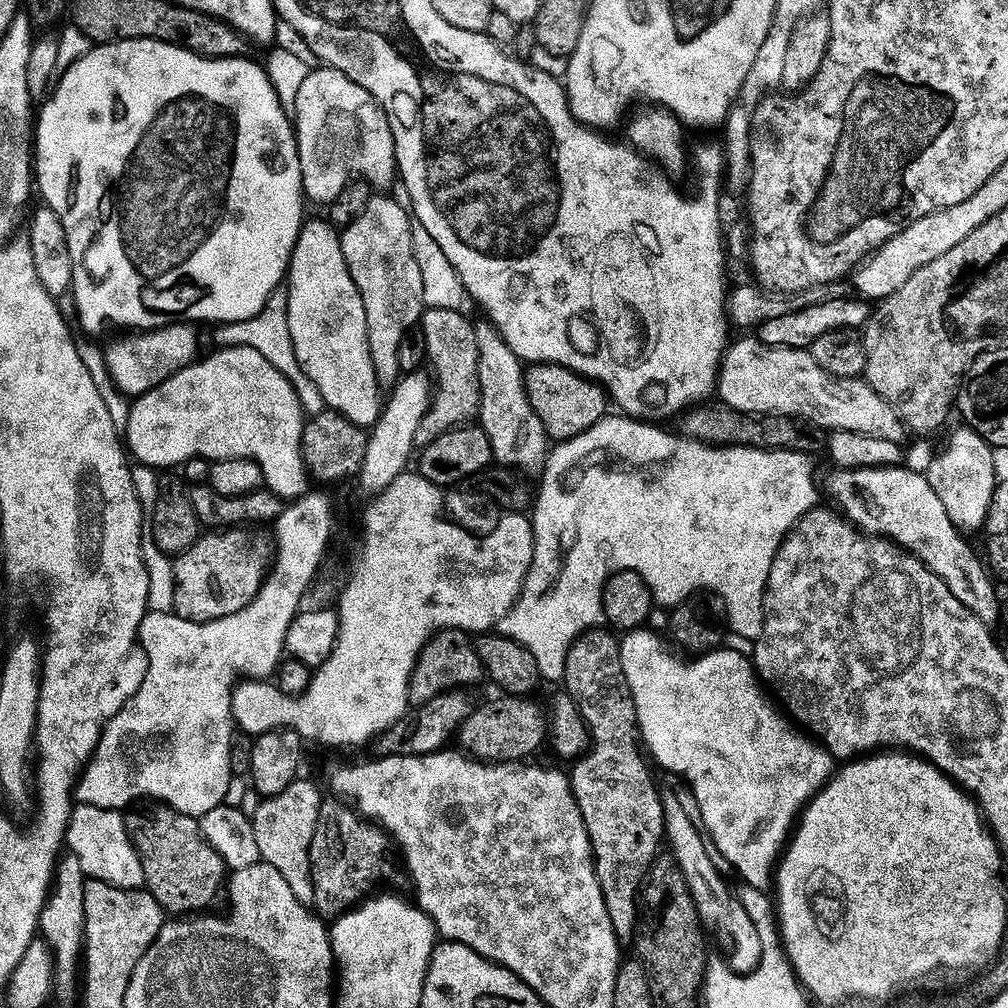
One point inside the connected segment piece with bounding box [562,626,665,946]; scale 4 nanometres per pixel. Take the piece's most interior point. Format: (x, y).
(612, 782)

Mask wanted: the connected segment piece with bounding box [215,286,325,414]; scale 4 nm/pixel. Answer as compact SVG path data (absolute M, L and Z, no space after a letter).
M287 287L275 288L270 294L264 309L258 314L254 314L254 318L246 318L245 320L239 320L237 324L226 324L217 327L215 332L217 340L215 343L217 345L245 344L246 346L254 346L254 350L258 350L258 354L262 354L262 358L266 358L266 362L270 362L292 383L305 413L315 414L325 411L324 399L322 394L318 394L318 386L314 386L314 382L310 382L310 378L306 378L306 374L294 354L294 342L290 342Z

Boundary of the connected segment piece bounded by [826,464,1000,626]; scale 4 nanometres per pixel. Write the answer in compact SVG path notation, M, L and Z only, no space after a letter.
M903 465L890 467L862 467L833 469L826 478L826 492L836 502L835 507L853 527L859 528L867 535L880 535L891 540L901 548L907 549L918 557L935 576L946 582L947 589L958 602L966 606L982 623L995 625L1000 612L994 594L994 588L988 578L989 573L983 561L979 560L973 548L966 542L967 538L948 518L946 508L932 489L926 476Z

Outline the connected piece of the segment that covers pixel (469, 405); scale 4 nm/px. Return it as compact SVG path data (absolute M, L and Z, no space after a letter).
M425 307L418 321L419 331L424 338L425 357L440 376L440 388L438 384L428 412L423 415L416 431L415 445L420 448L457 425L467 425L480 410L476 325L462 313L454 308Z

